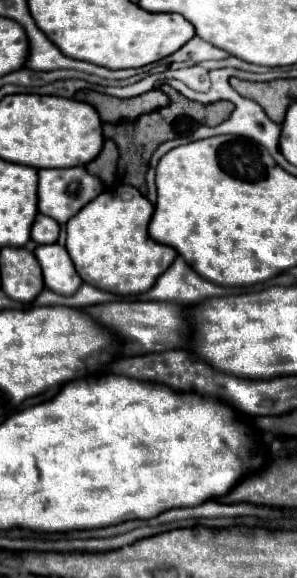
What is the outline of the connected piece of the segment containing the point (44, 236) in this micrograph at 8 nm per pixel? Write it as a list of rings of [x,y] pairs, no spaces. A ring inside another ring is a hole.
[[[38,214],[36,220],[34,220],[34,226],[32,226],[32,240],[36,244],[54,244],[58,240],[58,224],[56,220],[52,220],[50,216],[44,216],[44,214]]]

